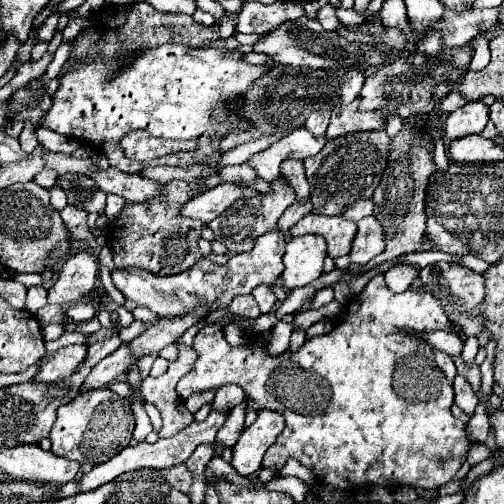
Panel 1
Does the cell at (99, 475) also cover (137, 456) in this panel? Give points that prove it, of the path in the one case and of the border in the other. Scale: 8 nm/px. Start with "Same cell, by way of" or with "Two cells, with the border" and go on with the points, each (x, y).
Same cell, by way of (118, 467)

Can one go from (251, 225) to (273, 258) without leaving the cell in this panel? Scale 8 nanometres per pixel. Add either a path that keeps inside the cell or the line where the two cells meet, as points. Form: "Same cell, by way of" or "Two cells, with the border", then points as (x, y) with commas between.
Two cells, with the border (230, 255), (250, 252), (254, 248), (259, 236), (278, 230)

